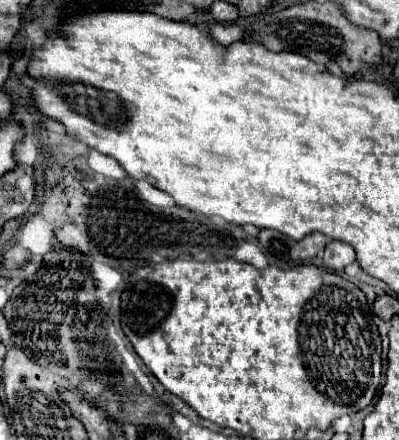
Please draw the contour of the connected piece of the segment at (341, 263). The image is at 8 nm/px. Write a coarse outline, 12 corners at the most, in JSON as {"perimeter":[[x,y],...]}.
{"perimeter":[[343,241],[327,243],[327,269],[341,271],[355,261],[355,251]]}

